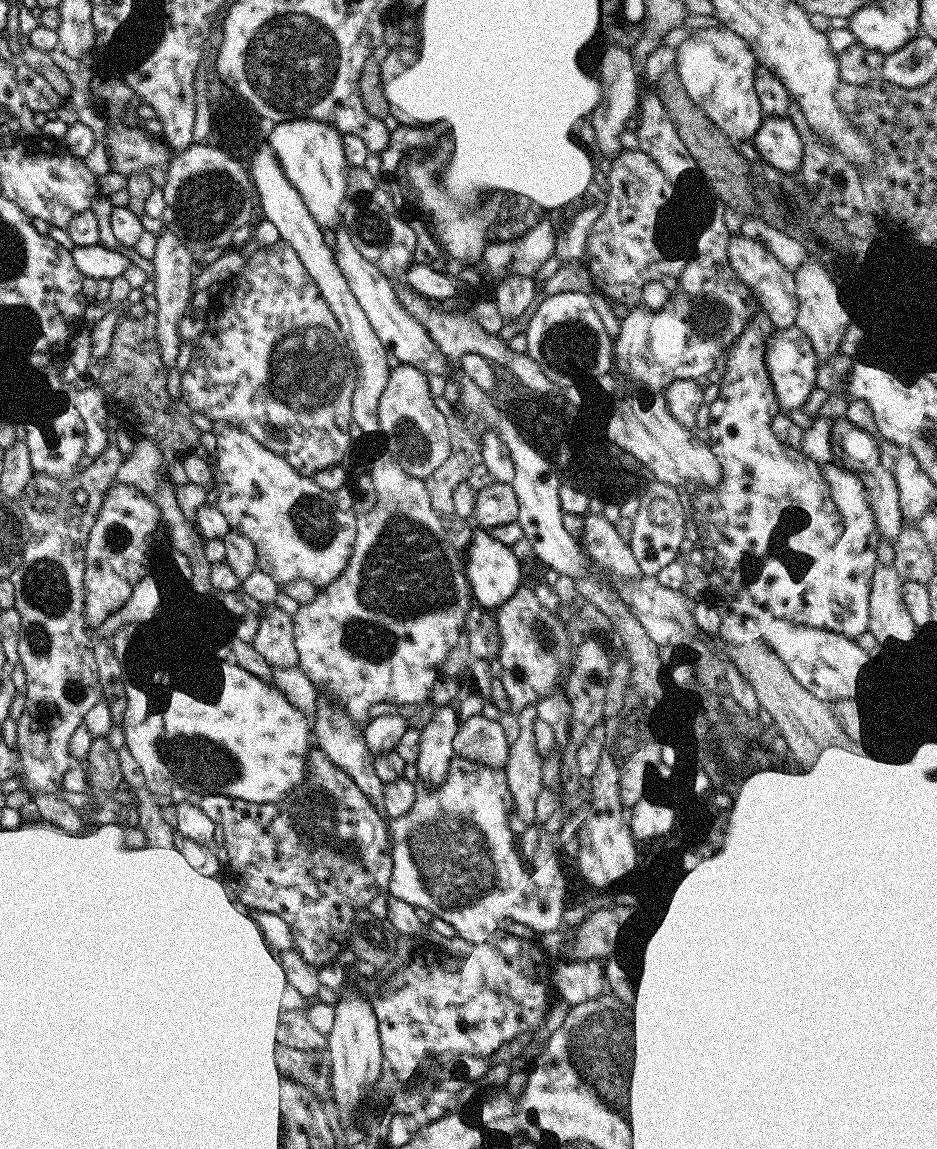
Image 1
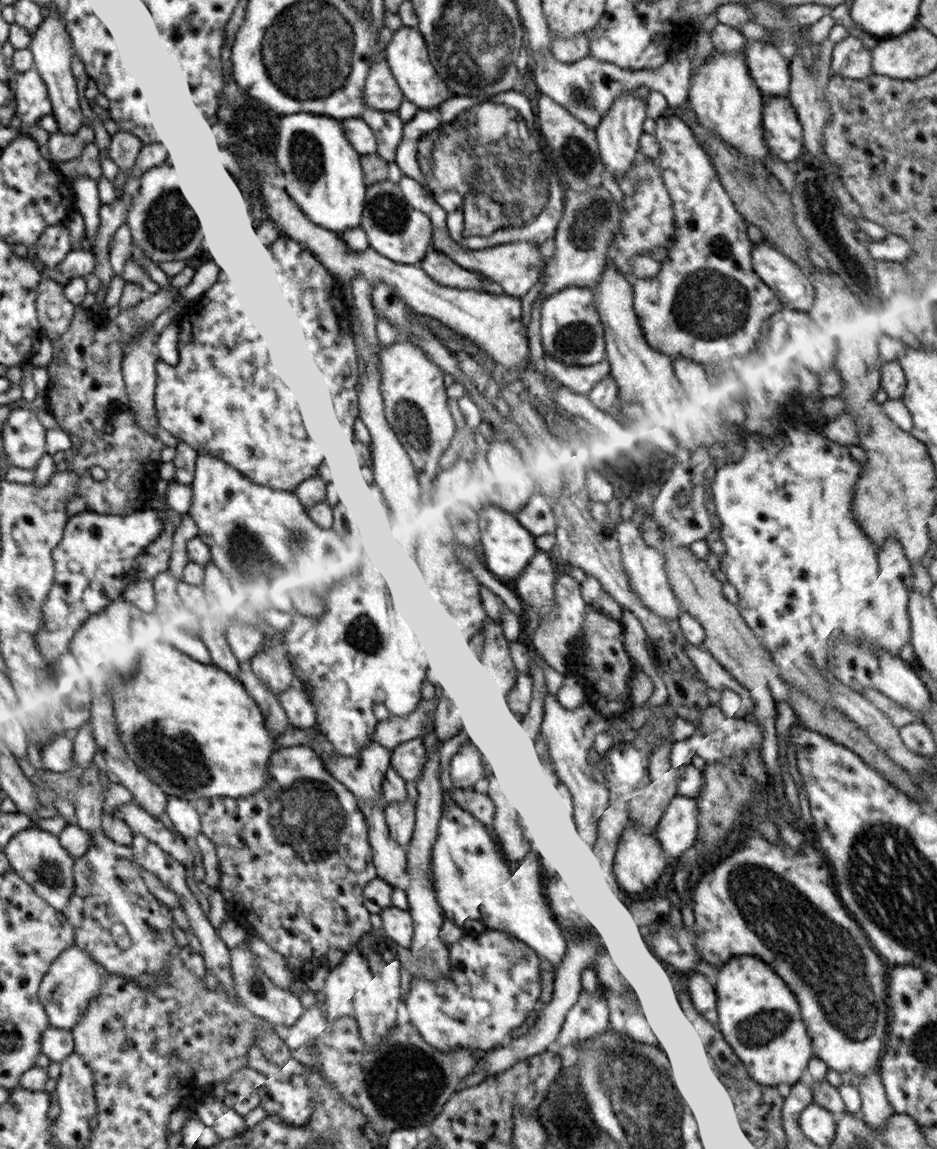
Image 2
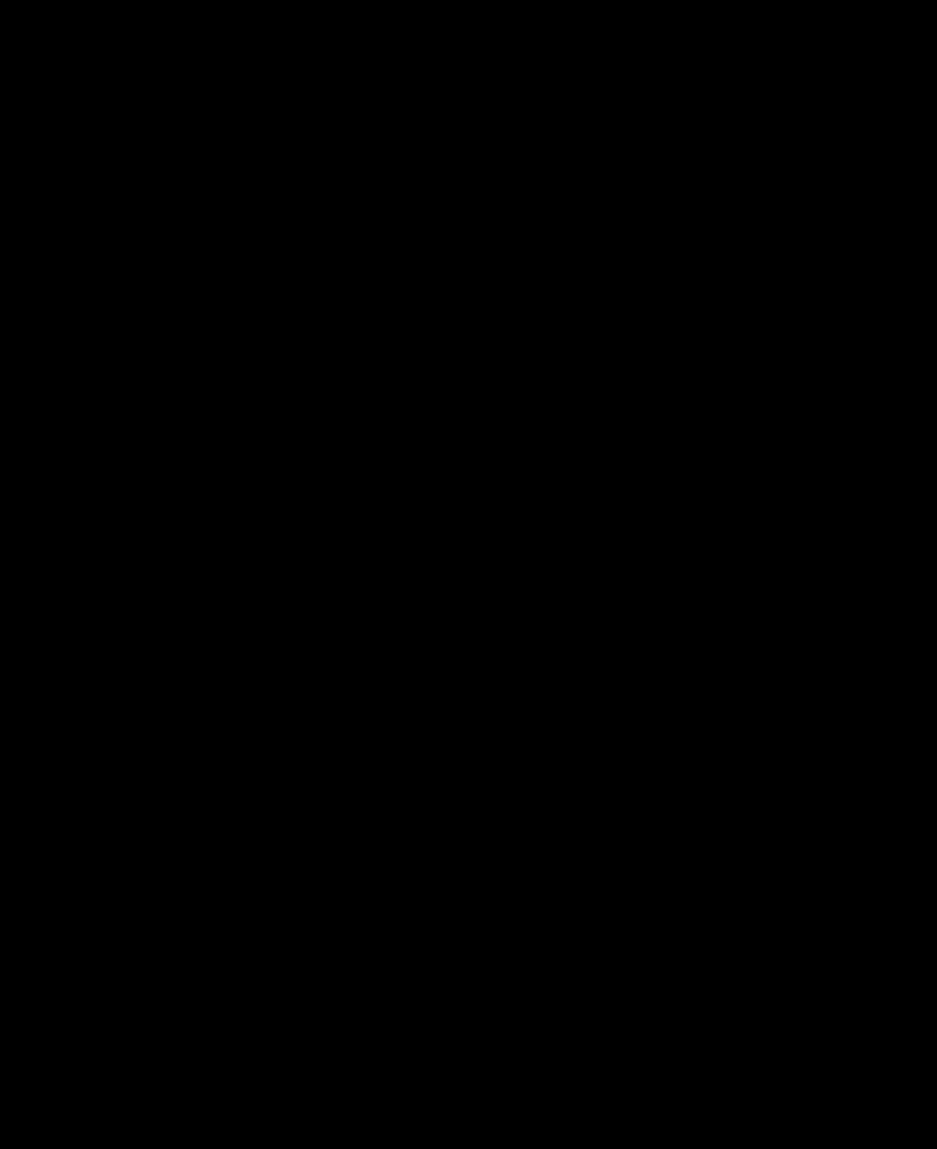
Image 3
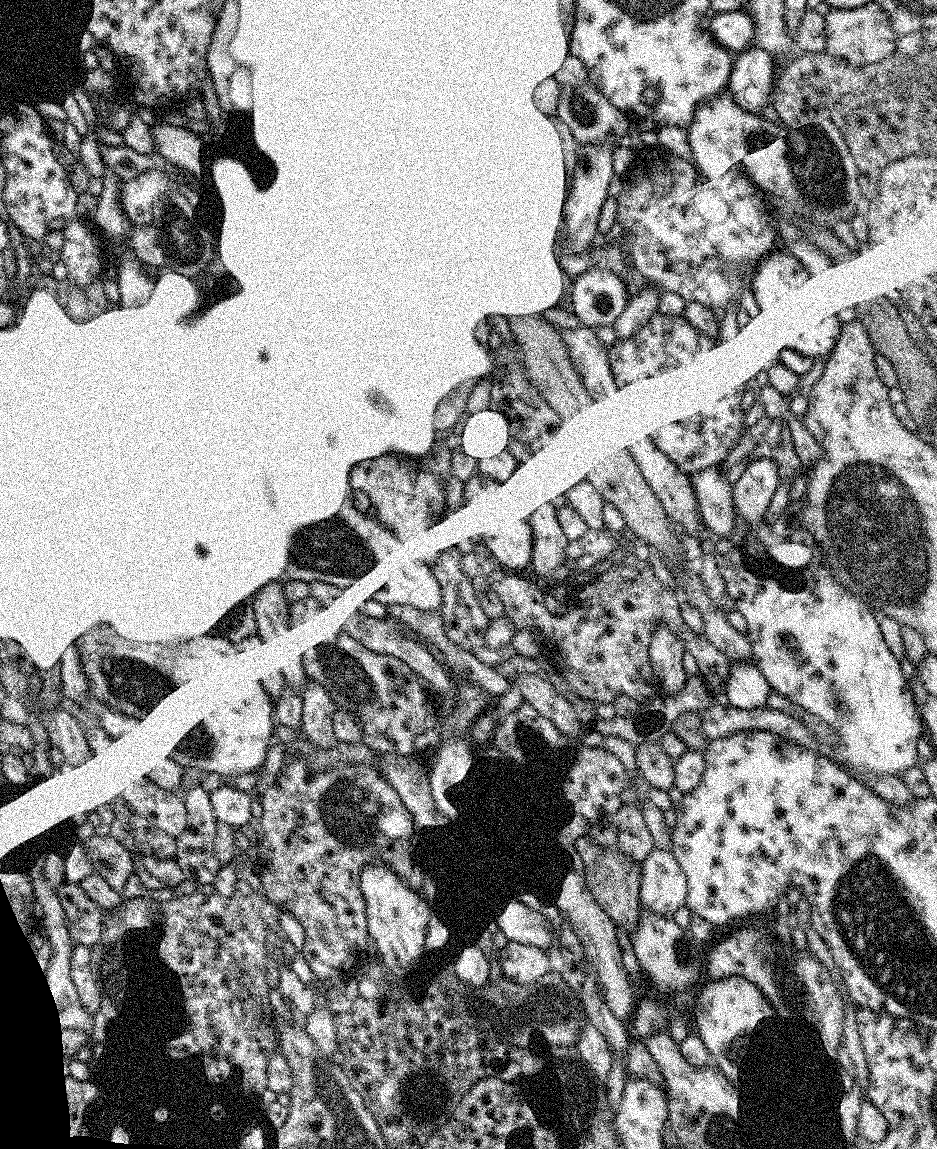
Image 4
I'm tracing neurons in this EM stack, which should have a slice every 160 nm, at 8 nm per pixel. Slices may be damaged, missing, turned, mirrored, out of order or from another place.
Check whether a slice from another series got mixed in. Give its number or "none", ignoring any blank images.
none

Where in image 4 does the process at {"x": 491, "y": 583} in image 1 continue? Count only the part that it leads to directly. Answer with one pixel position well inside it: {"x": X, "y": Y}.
{"x": 505, "y": 531}

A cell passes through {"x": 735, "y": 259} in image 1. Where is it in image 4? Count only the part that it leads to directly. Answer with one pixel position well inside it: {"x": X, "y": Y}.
{"x": 819, "y": 265}

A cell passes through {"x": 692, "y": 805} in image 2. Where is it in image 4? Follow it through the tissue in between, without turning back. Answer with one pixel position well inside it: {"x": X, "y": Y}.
{"x": 664, "y": 893}

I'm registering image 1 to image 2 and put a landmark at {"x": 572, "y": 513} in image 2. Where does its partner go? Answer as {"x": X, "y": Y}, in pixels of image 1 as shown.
{"x": 550, "y": 529}

